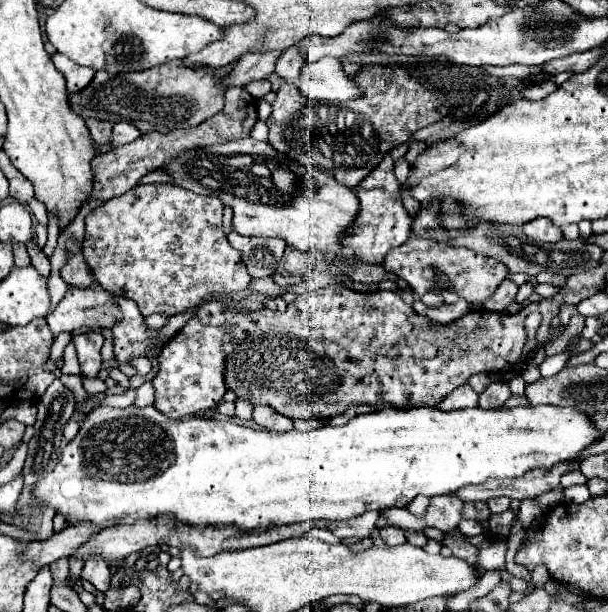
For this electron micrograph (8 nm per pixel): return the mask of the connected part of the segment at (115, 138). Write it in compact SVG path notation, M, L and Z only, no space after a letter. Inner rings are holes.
M124 121L114 123L112 135L110 135L110 149L116 149L116 147L120 147L120 145L126 145L126 143L134 141L136 137L140 137L140 131L138 131L134 125L124 123Z

